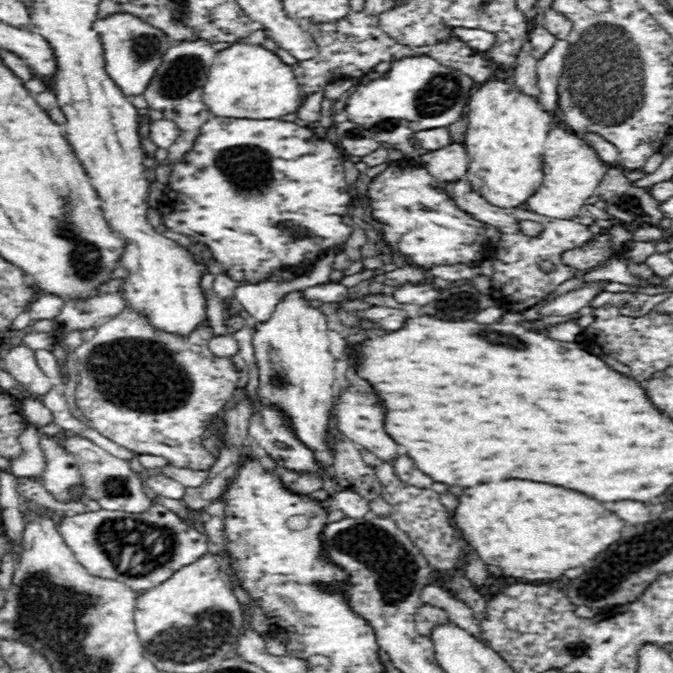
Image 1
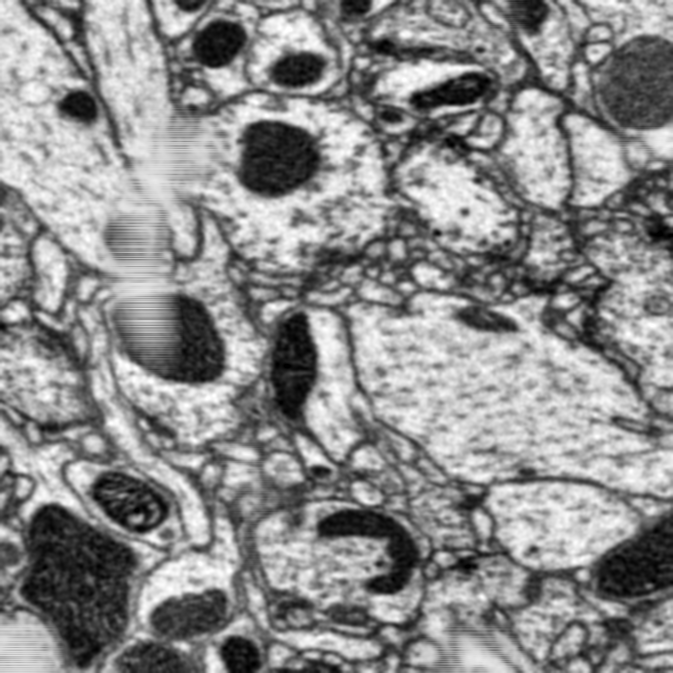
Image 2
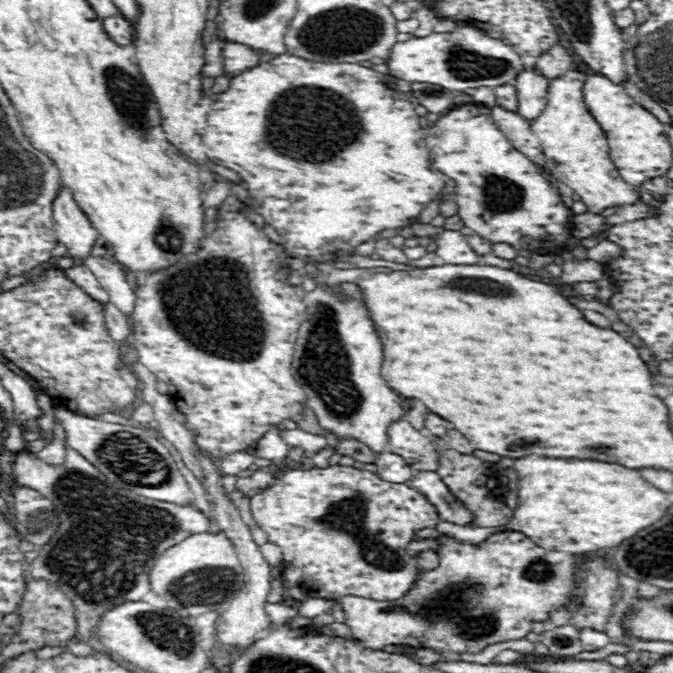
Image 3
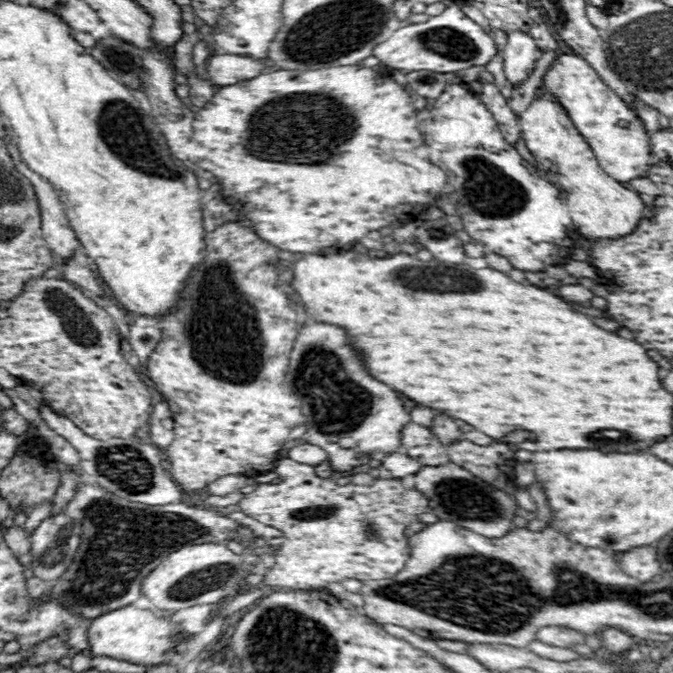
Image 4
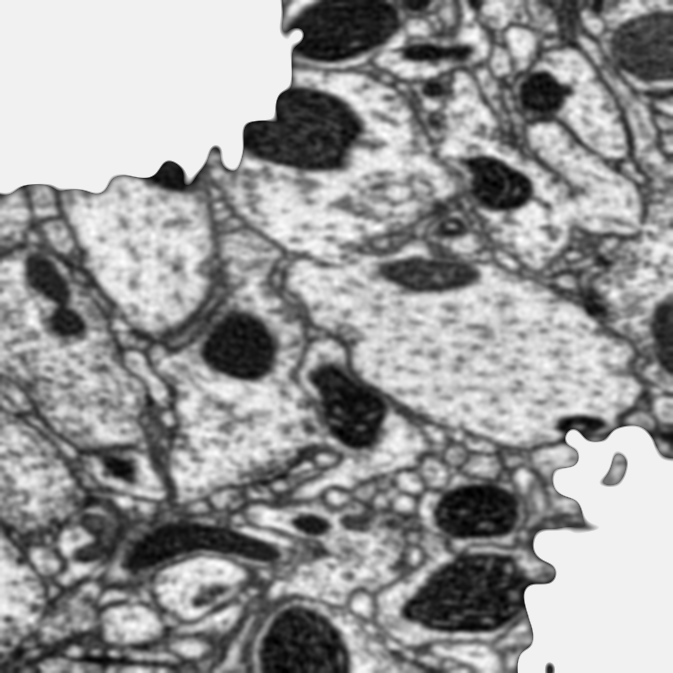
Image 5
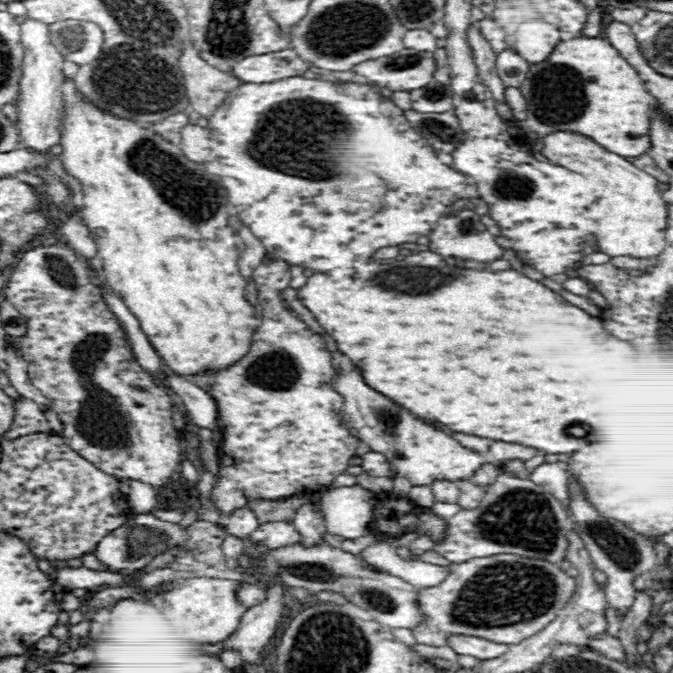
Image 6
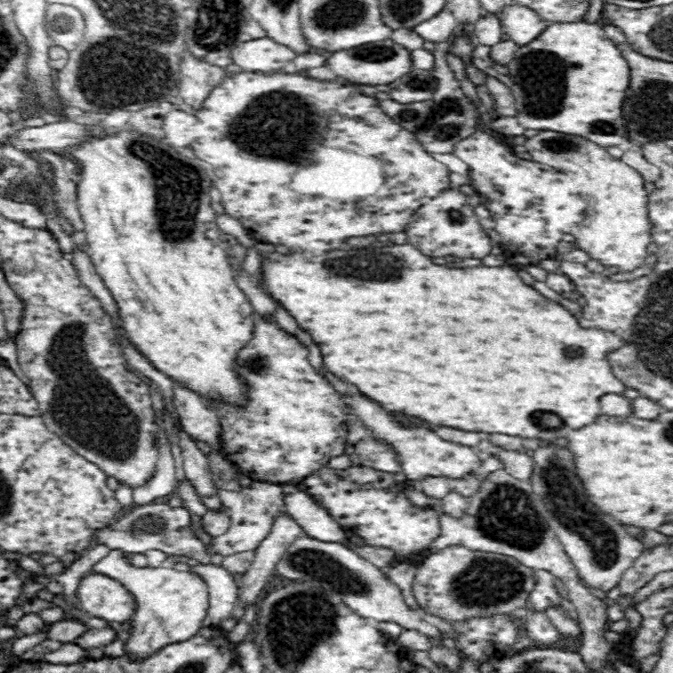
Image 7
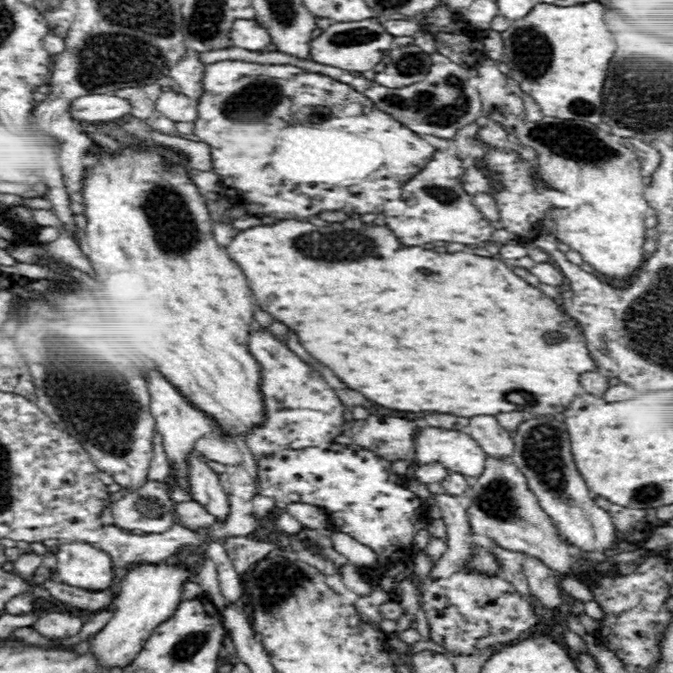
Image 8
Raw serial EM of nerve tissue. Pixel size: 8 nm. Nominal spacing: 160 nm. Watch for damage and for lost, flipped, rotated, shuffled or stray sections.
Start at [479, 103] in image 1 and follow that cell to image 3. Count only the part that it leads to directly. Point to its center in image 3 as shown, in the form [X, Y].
[576, 149]

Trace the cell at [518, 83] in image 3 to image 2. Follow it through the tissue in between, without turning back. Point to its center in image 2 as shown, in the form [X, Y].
[490, 133]

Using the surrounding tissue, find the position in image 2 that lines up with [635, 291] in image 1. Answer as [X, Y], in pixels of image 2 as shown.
[648, 289]

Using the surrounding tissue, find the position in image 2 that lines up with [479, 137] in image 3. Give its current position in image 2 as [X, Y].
[444, 157]

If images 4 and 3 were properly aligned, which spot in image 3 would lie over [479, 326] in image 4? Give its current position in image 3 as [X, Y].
[482, 328]

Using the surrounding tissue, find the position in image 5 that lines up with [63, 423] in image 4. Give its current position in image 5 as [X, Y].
[46, 422]

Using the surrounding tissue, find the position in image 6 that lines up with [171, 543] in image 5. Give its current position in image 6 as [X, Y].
[193, 558]

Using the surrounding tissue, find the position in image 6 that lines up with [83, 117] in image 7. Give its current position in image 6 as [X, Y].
[98, 131]

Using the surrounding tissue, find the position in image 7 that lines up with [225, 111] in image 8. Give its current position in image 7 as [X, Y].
[235, 128]

